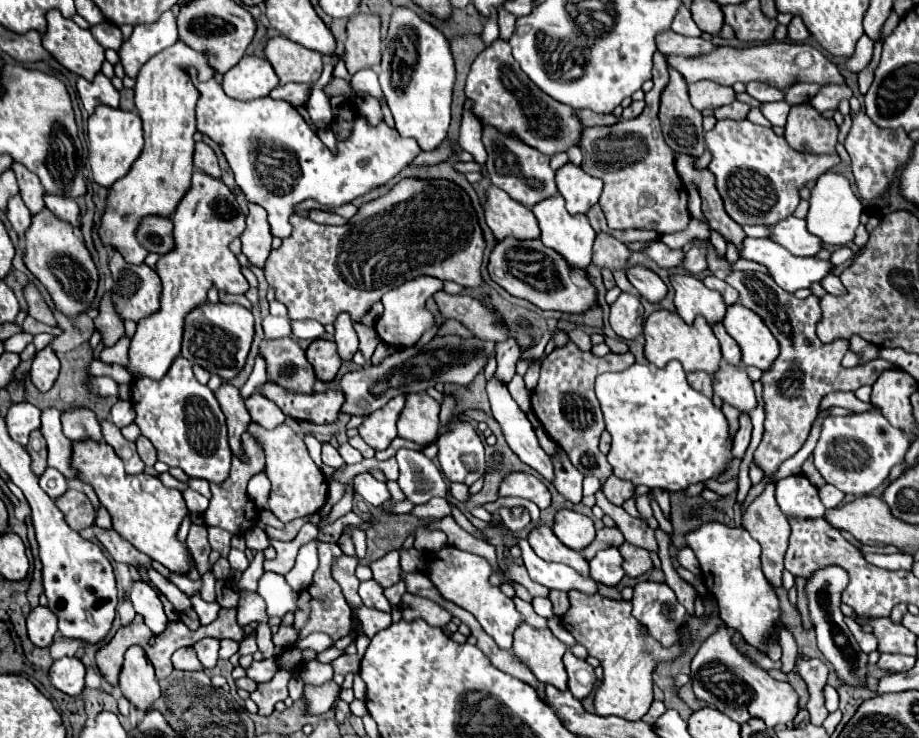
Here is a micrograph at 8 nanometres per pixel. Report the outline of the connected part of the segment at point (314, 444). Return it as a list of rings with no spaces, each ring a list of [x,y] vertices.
[[[307,437],[307,439],[305,439],[305,445],[307,445],[307,449],[309,449],[311,459],[321,467],[321,465],[323,465],[323,463],[321,463],[321,443],[319,443],[315,437]]]

